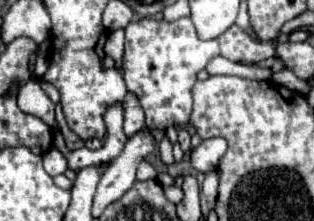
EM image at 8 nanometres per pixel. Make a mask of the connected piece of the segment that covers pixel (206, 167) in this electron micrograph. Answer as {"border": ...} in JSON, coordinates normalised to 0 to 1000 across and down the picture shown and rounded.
{"border":[[[691,615],[646,633],[608,697],[608,742],[634,778],[672,778],[691,760],[704,706],[723,688],[723,633]]]}

